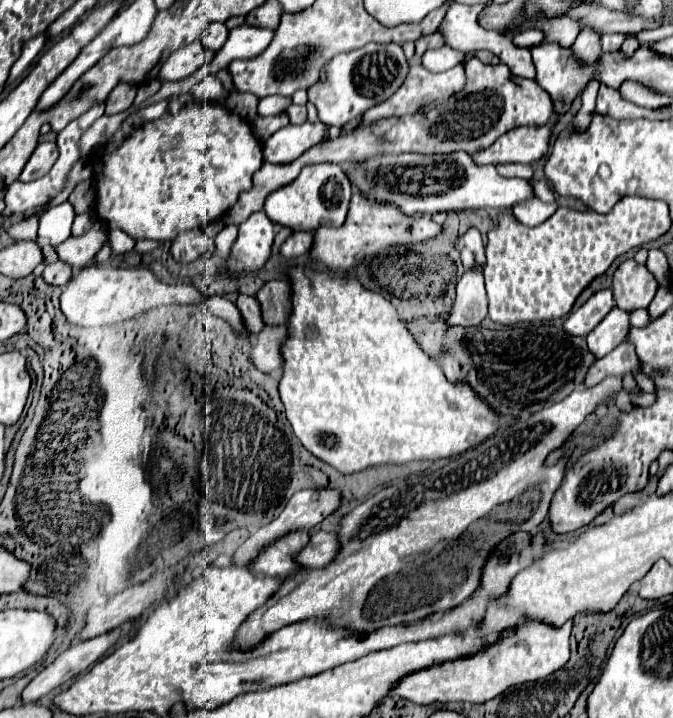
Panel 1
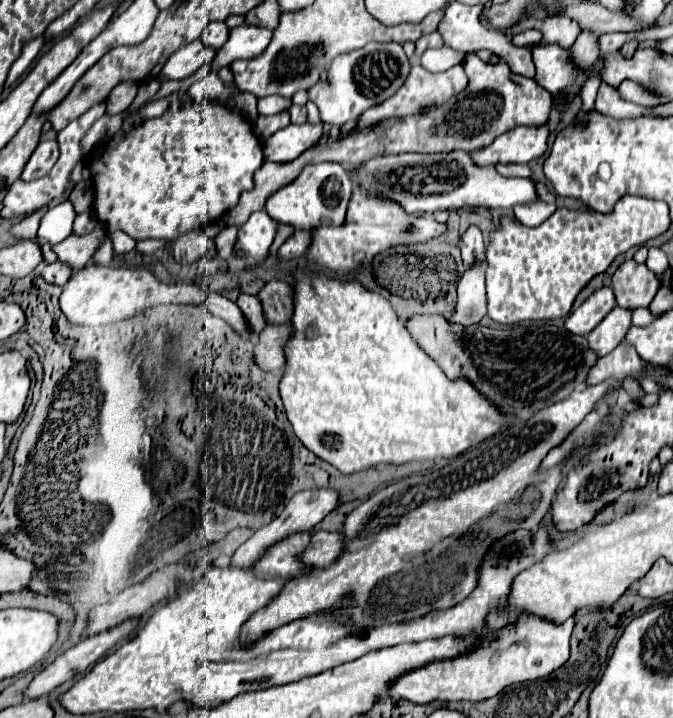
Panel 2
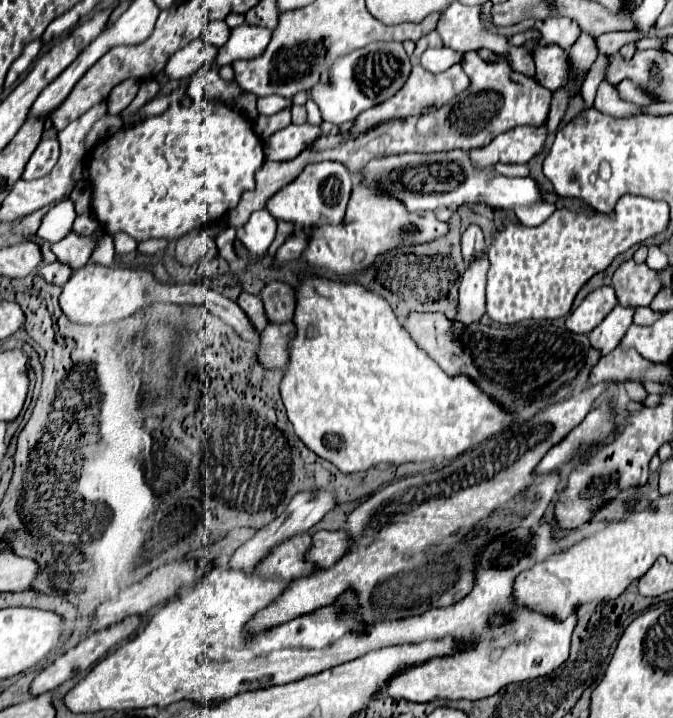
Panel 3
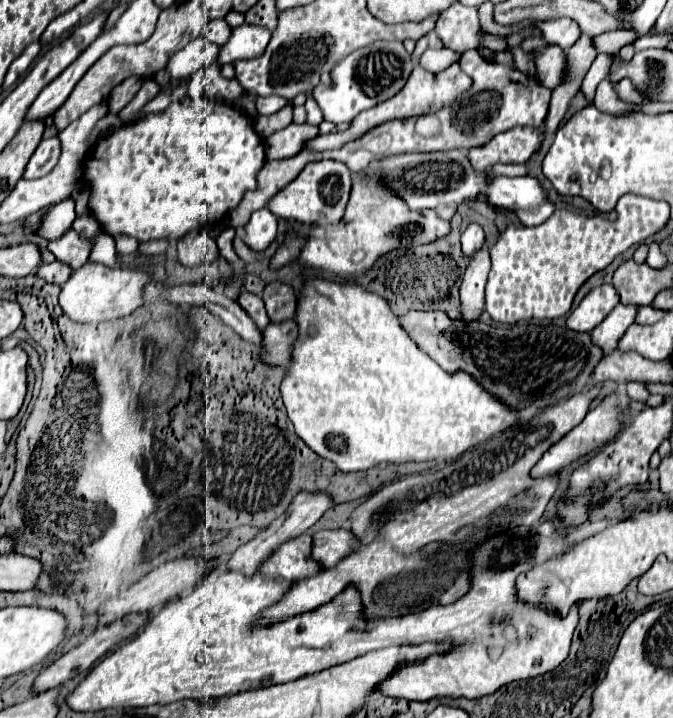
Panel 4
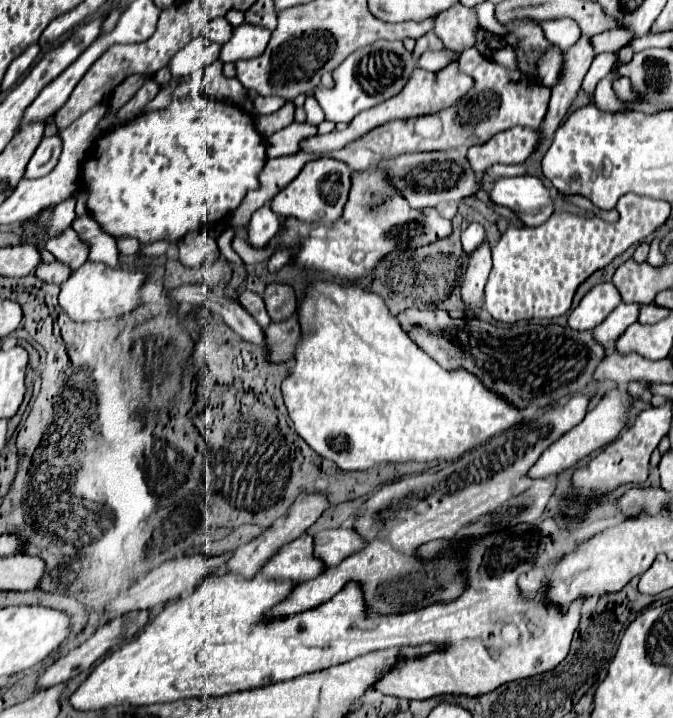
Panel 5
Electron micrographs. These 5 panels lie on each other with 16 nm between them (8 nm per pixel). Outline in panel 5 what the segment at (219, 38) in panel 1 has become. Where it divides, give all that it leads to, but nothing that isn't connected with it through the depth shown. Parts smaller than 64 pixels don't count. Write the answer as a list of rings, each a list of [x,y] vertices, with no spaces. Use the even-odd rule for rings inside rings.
[[[226,18],[220,20],[212,20],[202,28],[202,36],[216,42],[216,44],[224,44],[230,40],[232,36],[232,26],[226,22]]]

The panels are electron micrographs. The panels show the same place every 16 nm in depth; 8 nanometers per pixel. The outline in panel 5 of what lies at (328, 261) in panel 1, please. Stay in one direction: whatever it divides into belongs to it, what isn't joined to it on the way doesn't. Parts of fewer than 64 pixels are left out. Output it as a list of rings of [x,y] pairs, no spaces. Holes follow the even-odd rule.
[[[356,172],[352,180],[352,190],[348,204],[344,208],[342,218],[338,224],[328,228],[326,238],[316,238],[310,232],[302,234],[300,238],[300,222],[298,220],[284,220],[284,230],[272,240],[270,246],[288,246],[292,242],[300,242],[300,250],[296,262],[302,268],[310,270],[324,270],[340,276],[344,280],[356,280],[372,268],[376,268],[376,260],[386,256],[398,248],[416,248],[424,244],[432,244],[438,238],[444,238],[452,232],[452,222],[444,220],[434,208],[432,210],[412,210],[408,202],[384,180],[384,172]]]

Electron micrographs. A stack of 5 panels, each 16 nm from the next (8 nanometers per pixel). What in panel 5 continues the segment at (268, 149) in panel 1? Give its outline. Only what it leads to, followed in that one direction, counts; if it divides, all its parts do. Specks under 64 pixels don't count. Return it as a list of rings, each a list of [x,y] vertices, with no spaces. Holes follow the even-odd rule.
[[[292,122],[290,126],[282,128],[280,132],[272,134],[270,138],[266,138],[266,156],[268,158],[282,158],[282,156],[292,156],[300,150],[300,142],[316,136],[318,128],[304,122],[304,124],[296,124]]]

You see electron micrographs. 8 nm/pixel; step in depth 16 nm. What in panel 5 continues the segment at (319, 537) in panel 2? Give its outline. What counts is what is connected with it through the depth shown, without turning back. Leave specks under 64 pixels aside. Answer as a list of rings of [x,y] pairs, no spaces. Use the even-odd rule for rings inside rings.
[[[352,528],[322,530],[314,536],[314,556],[324,562],[326,568],[340,564],[352,552],[358,552],[364,546],[364,540],[352,532]]]

